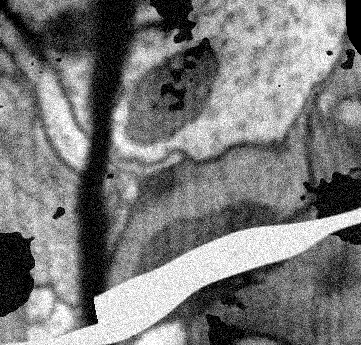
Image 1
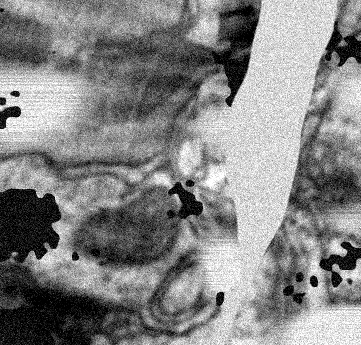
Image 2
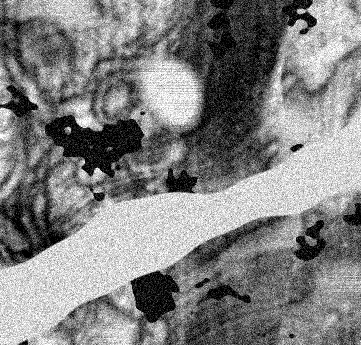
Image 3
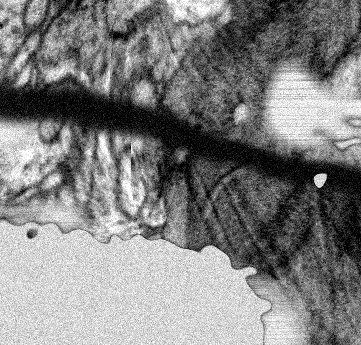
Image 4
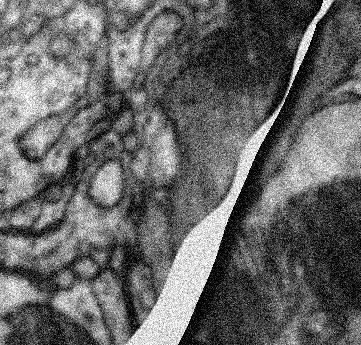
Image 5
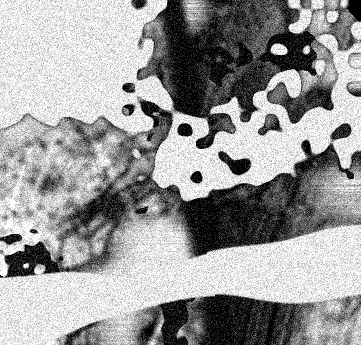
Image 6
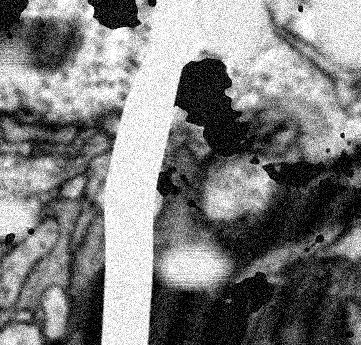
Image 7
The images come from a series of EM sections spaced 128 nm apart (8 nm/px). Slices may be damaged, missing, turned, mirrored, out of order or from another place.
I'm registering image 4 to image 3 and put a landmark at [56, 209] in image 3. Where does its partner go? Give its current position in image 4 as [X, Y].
[109, 219]

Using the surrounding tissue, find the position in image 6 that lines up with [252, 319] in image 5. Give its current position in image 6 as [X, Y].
[258, 306]

